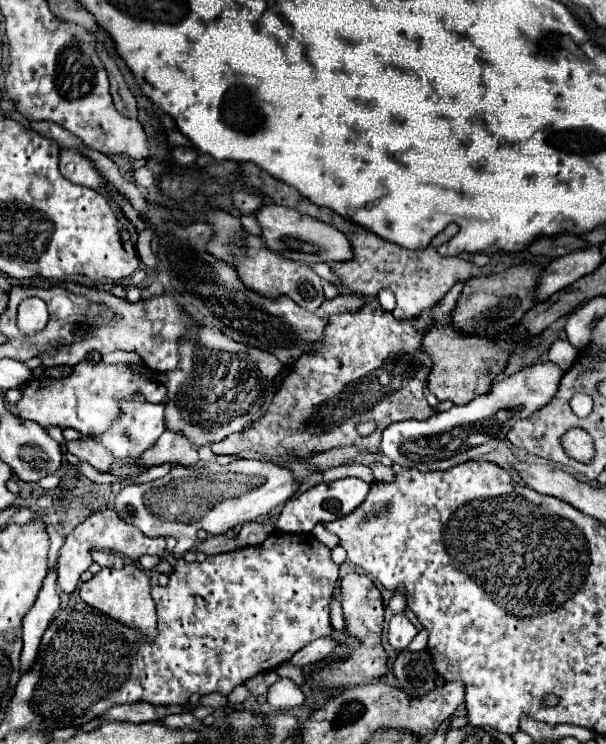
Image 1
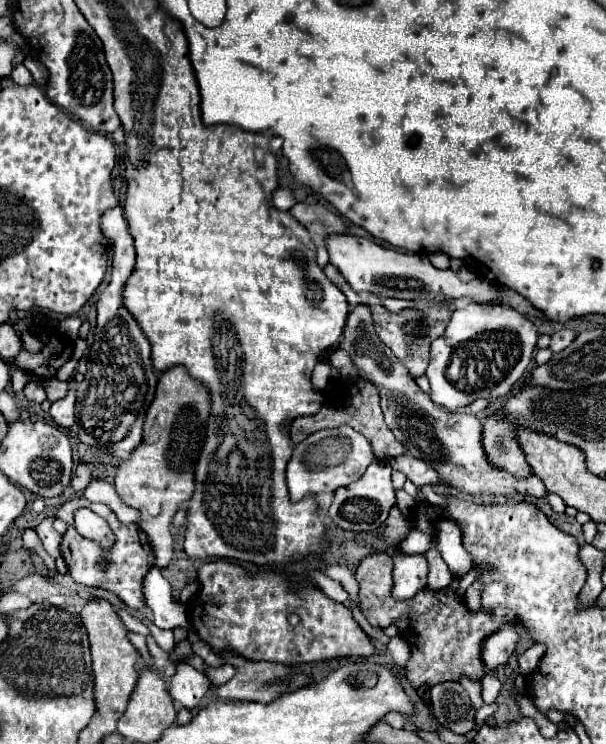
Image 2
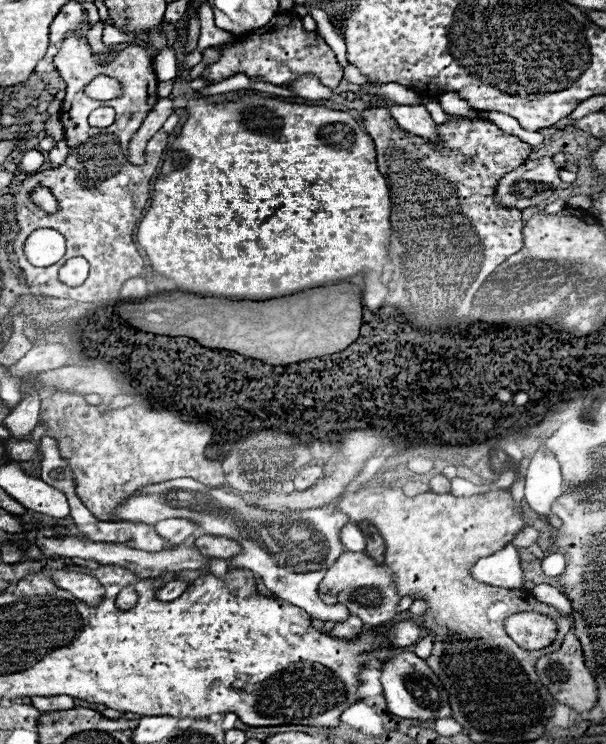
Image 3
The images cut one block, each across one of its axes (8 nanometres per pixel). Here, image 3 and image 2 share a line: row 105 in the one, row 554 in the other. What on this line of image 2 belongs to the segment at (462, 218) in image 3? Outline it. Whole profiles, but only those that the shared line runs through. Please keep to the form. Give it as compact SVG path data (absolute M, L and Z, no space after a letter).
M388 554L366 556L360 562L354 576L360 584L360 592L358 592L360 610L364 612L364 616L368 618L368 622L372 626L386 628L392 622L398 622L402 626L400 632L404 638L412 638L414 632L418 632L418 650L412 650L412 656L406 666L406 676L414 688L420 688L422 684L434 686L438 682L458 680L462 674L466 674L474 680L482 678L486 672L484 672L484 664L480 660L480 642L488 634L500 630L500 626L504 622L516 620L516 618L512 618L512 614L508 614L508 610L488 612L482 608L478 614L472 614L466 608L464 600L458 598L458 594L456 594L458 578L454 578L454 582L448 588L440 590L440 594L426 588L420 594L416 594L416 598L412 602L394 604L392 596L390 596L392 556L388 556Z

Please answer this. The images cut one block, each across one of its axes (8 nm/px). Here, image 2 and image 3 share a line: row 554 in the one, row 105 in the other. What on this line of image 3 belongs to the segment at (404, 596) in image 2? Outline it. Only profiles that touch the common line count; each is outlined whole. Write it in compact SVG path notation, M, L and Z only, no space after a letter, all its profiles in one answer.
M394 104L390 108L390 114L392 114L392 118L398 122L398 126L402 130L408 130L408 132L412 132L416 136L422 136L422 138L428 138L428 140L436 140L438 138L436 124L430 118L430 114L424 108L424 104L418 104L418 106Z

